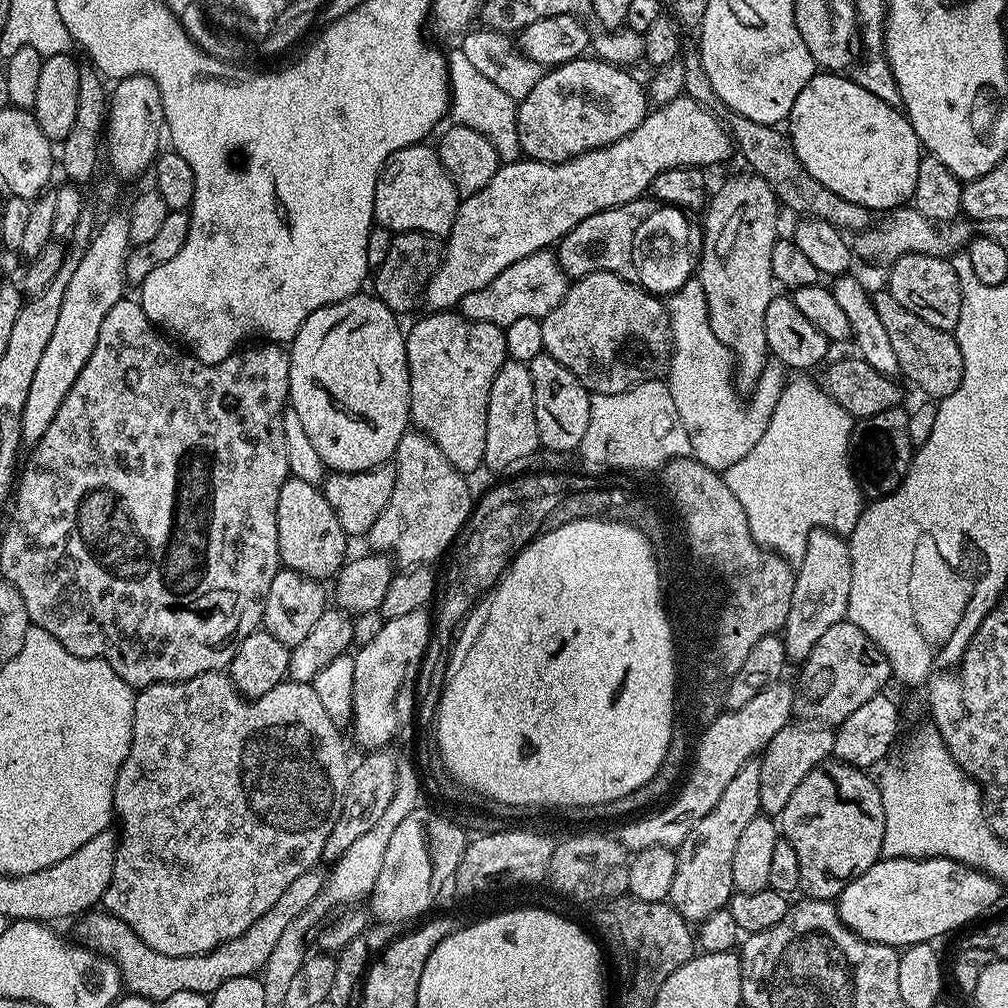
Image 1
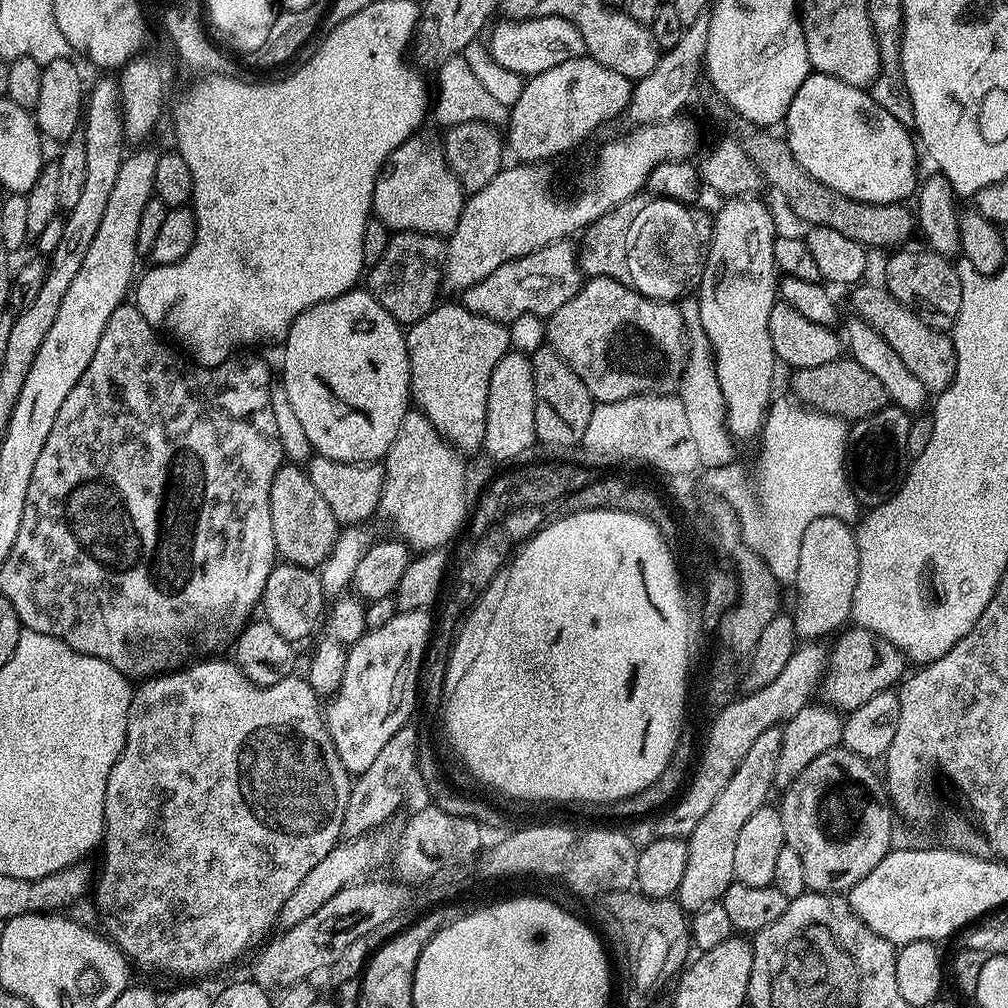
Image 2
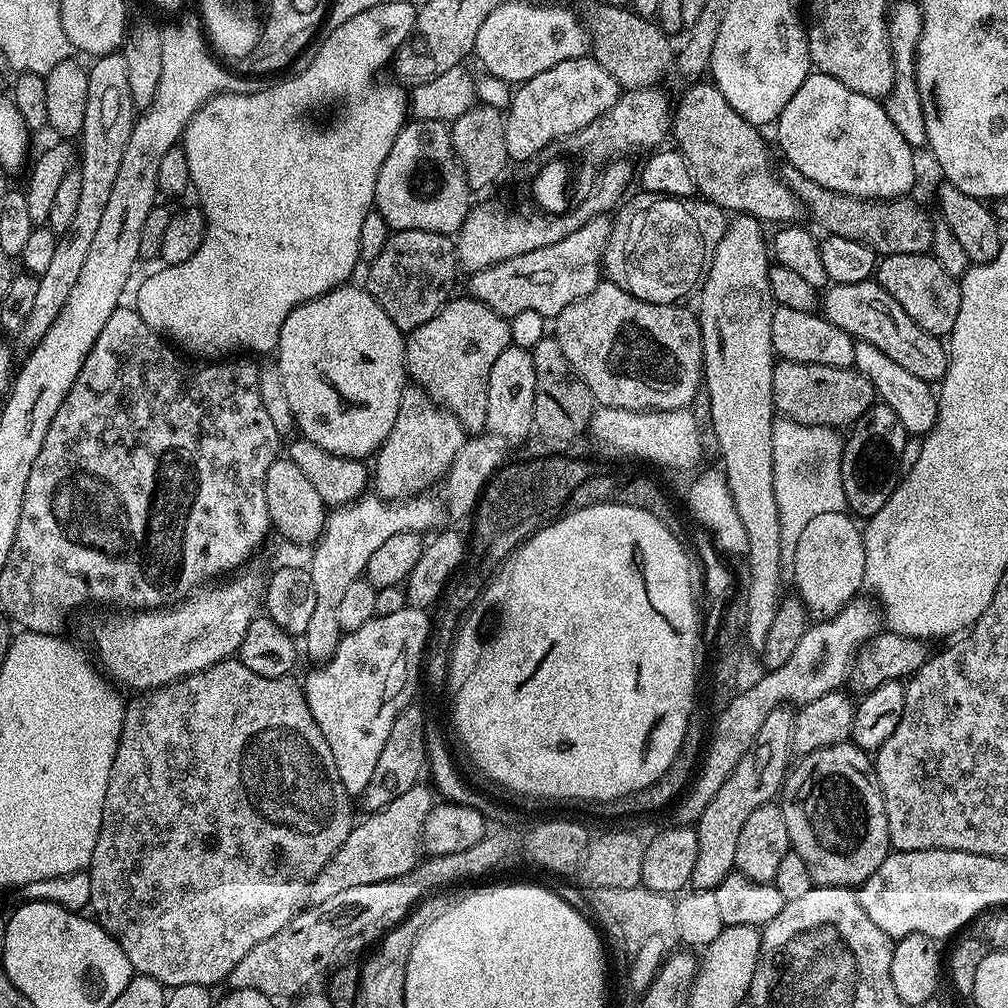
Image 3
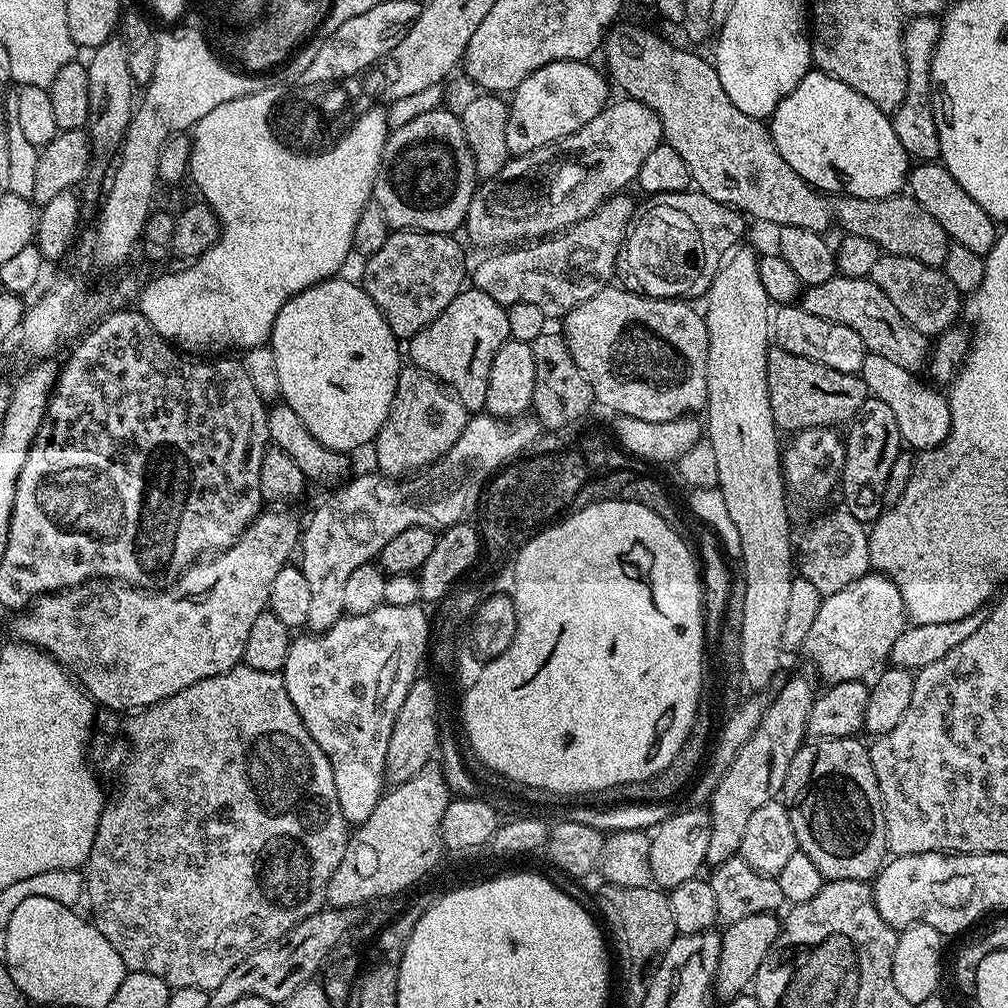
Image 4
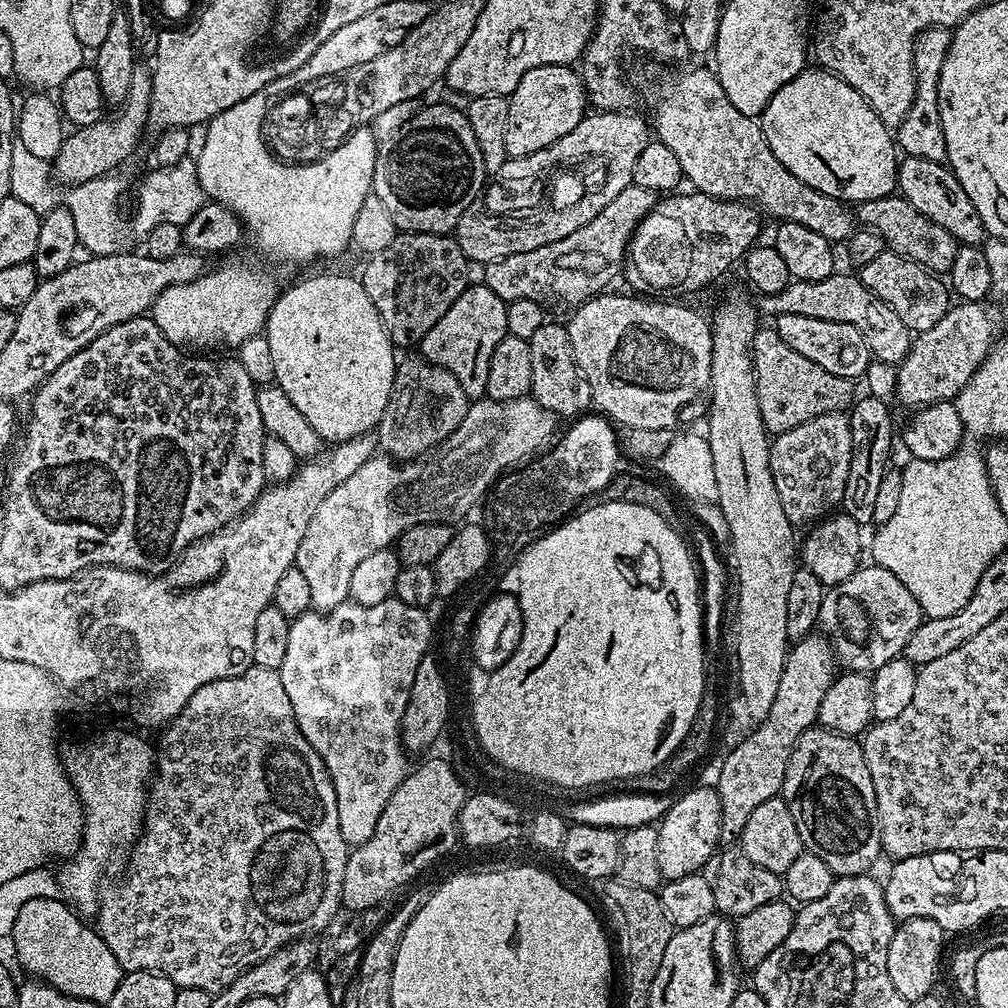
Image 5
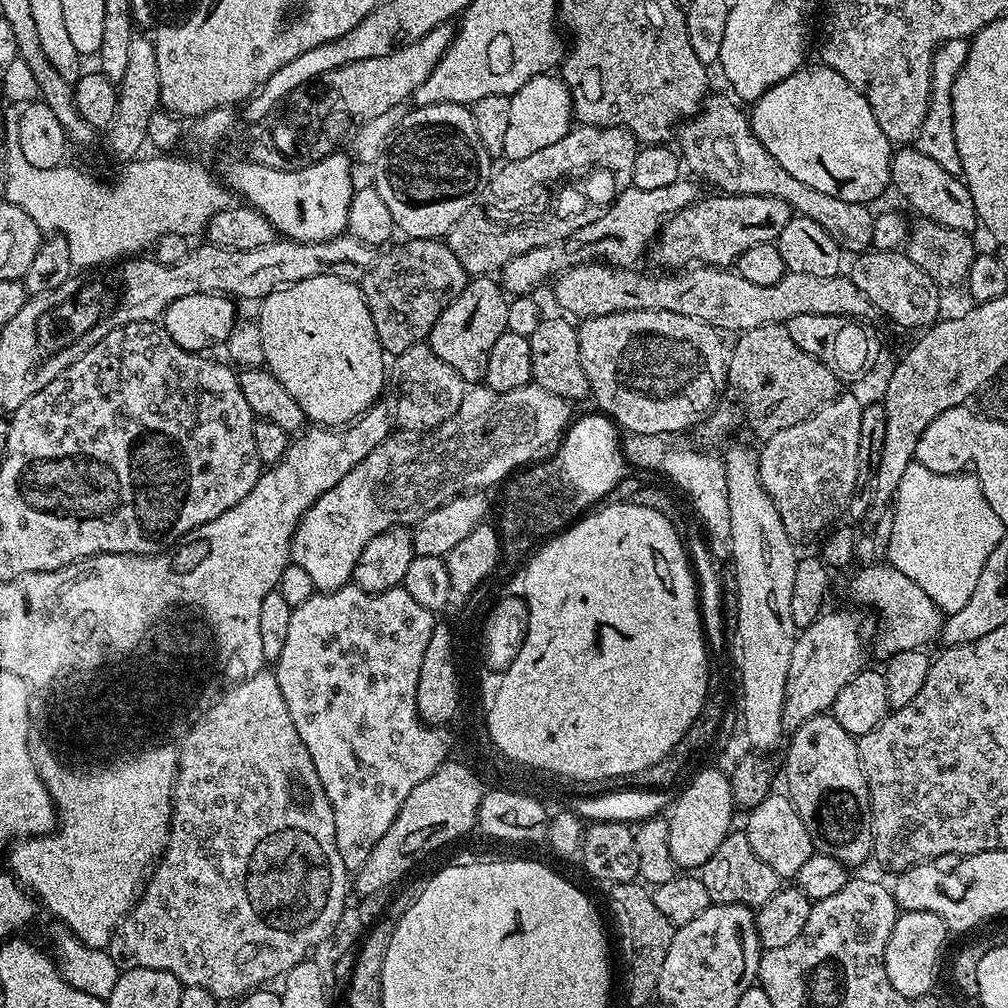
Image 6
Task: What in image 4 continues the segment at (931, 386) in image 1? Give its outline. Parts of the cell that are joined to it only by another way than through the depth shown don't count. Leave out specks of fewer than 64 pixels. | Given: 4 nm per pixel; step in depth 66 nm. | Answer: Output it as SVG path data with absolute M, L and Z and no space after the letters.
M839 274L830 277L826 282L809 284L803 289L798 306L814 318L826 318L835 324L850 326L854 334L862 338L865 349L874 354L882 354L890 362L909 370L923 369L930 351L929 337L923 336L902 314L878 286L868 278L850 278Z

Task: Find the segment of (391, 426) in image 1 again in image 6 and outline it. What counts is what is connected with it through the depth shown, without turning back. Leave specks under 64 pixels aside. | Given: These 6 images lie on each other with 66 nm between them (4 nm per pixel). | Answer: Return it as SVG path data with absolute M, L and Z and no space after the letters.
M337 276L306 278L265 296L258 308L264 364L313 425L347 426L381 399L380 391L386 388L386 353L378 342L378 330L374 330L374 318L370 318L359 283Z

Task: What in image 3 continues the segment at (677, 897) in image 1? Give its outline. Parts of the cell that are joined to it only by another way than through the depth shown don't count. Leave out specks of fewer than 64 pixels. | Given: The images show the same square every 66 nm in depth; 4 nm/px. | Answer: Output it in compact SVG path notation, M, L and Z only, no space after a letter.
M791 707L770 710L766 722L762 722L762 730L758 730L758 738L754 738L752 749L745 754L742 762L734 766L734 774L722 782L718 794L710 798L710 806L702 810L700 819L694 827L698 838L698 862L694 862L692 888L714 890L734 871L734 853L738 846L738 834L742 834L742 825L746 818L758 810L758 806L773 803L781 795L785 779L790 771L788 756L793 755L792 735L796 712Z

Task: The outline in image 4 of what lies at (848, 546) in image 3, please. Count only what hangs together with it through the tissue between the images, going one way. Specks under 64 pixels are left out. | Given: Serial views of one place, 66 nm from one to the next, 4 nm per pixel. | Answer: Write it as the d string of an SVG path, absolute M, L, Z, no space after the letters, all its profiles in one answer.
M837 510L828 512L825 516L820 516L804 532L804 537L798 540L798 572L799 575L807 578L814 586L814 590L820 592L821 597L834 594L842 590L842 586L850 586L858 578L869 575L870 561L868 558L868 532L865 525L854 518L854 514Z

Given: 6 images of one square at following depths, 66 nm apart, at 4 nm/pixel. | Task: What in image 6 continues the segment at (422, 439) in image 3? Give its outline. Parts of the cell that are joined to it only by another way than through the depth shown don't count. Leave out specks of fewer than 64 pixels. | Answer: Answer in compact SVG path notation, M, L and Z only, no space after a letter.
M428 343L410 346L398 354L390 364L390 388L396 391L394 424L397 429L405 428L408 434L423 434L444 424L462 406L466 382L454 370L446 366Z

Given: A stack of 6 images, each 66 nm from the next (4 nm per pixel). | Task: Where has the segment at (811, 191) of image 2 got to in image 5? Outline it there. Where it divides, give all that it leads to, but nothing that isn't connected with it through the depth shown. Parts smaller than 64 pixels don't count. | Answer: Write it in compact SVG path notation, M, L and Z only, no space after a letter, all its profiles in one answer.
M893 194L873 200L863 200L861 204L855 205L854 220L867 231L879 234L884 239L887 251L897 252L899 256L910 258L929 272L951 273L954 256L958 251L958 242L947 230L942 230L938 222L930 222L926 214L918 214L918 210L914 210L914 206L910 206L910 202L903 196Z

